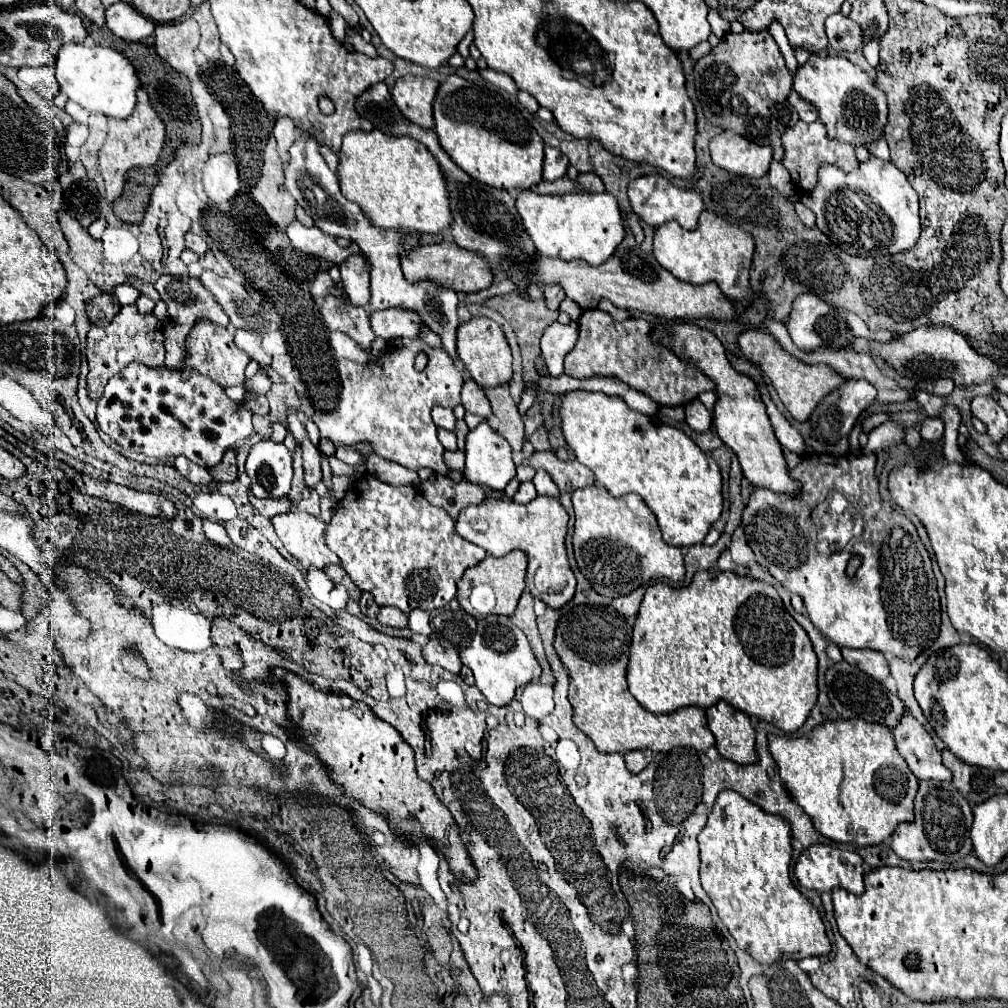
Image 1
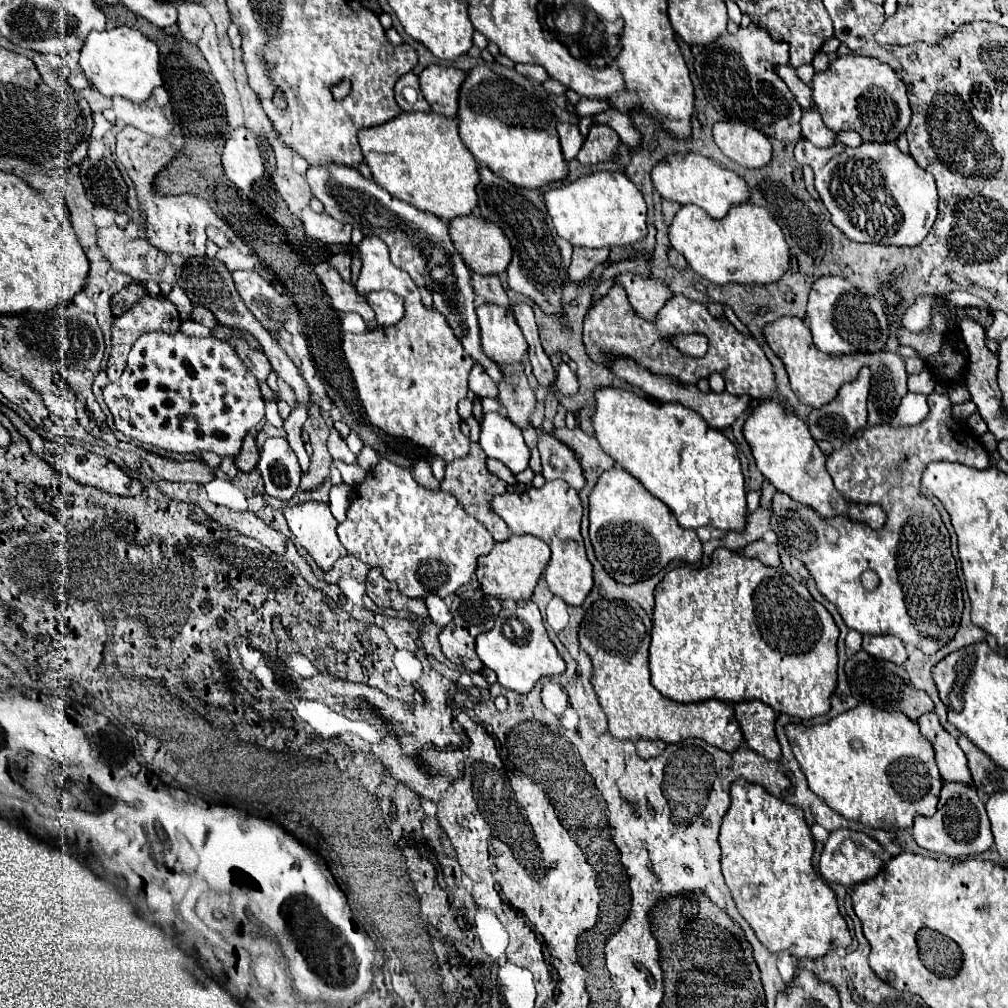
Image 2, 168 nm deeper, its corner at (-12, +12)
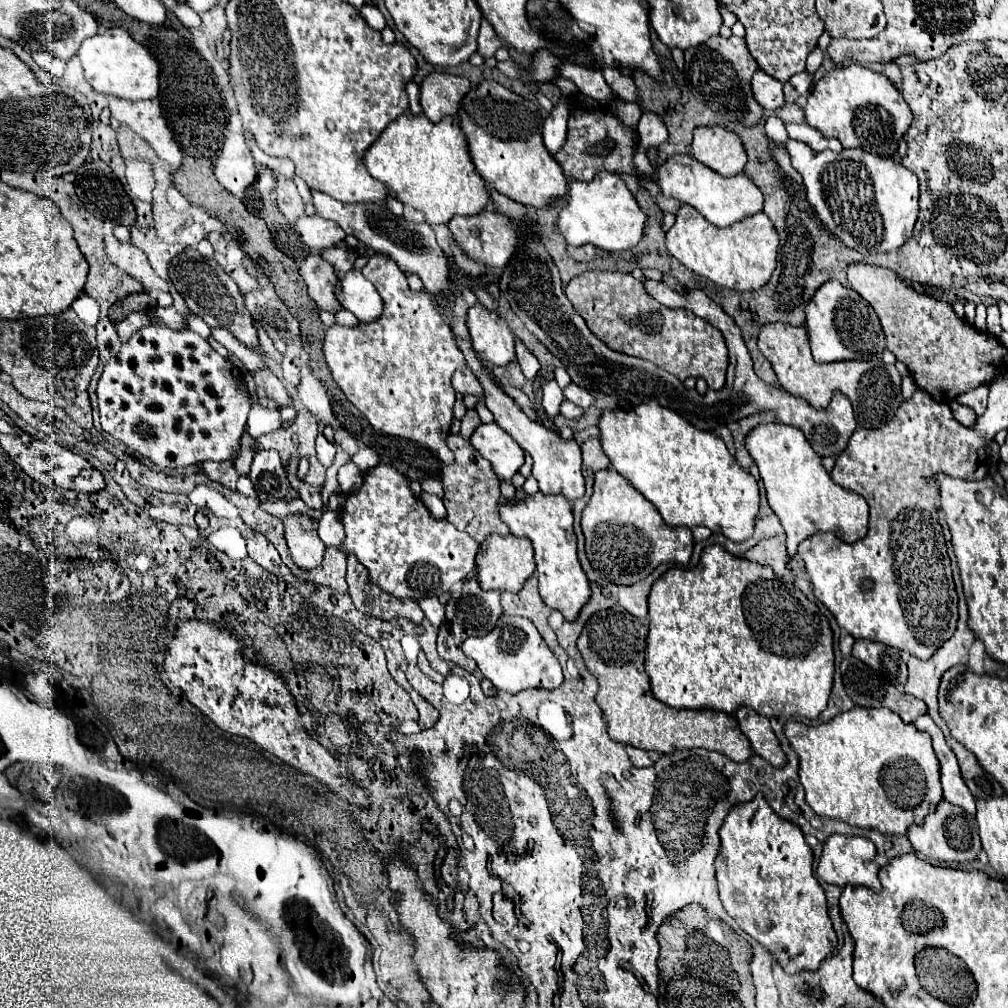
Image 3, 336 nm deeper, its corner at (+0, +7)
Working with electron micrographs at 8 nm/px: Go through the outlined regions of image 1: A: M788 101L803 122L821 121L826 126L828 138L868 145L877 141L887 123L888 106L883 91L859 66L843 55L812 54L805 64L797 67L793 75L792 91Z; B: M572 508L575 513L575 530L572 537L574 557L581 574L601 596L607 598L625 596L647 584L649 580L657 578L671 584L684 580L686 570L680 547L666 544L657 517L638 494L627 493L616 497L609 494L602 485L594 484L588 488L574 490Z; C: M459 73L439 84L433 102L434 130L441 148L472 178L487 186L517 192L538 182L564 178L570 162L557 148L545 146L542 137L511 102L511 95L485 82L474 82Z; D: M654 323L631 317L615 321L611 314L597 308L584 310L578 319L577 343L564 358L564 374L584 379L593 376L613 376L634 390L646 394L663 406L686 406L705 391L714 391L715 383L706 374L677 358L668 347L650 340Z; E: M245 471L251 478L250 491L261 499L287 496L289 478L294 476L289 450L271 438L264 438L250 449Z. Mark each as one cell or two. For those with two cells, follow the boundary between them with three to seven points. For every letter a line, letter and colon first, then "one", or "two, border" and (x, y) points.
A: two, border (792, 91), (813, 105), (817, 111), (818, 120)
B: one
C: two, border (546, 146), (543, 149), (542, 179)
D: one
E: one

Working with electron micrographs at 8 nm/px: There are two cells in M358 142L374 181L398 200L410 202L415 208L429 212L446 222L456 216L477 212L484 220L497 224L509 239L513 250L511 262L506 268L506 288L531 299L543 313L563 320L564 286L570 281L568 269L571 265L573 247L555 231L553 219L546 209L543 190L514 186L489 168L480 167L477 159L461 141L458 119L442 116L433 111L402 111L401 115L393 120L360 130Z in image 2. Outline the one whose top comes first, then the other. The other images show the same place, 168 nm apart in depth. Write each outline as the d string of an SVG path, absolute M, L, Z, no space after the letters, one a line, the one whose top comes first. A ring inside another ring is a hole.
M402 111L401 115L393 120L360 130L358 142L364 161L371 169L374 181L398 200L410 202L415 208L429 212L446 222L456 216L477 212L478 194L476 188L480 182L478 173L480 165L461 141L457 118L442 116L433 111Z
M486 167L478 168L478 173L477 213L503 230L513 250L511 262L506 268L506 288L531 299L543 313L563 320L564 286L570 281L568 269L573 247L555 231L553 219L546 209L543 190L514 186Z

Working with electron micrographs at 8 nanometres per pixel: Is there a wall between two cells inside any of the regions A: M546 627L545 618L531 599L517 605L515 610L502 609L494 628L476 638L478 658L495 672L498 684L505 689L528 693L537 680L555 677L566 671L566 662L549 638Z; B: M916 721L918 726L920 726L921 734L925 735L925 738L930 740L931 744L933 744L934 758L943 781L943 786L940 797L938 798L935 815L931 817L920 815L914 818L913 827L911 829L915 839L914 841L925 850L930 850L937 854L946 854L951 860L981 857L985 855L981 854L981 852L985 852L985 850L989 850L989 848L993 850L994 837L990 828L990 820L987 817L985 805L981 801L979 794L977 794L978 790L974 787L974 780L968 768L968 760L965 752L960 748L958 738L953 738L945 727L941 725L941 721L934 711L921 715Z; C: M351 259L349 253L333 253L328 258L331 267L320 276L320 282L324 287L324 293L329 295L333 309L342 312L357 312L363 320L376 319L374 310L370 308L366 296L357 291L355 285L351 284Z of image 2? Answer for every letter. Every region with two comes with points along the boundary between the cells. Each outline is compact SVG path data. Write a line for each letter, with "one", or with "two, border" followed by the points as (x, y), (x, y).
A: one
B: two, border (943, 781), (959, 782), (973, 787)
C: two, border (331, 267), (346, 280), (351, 281)

